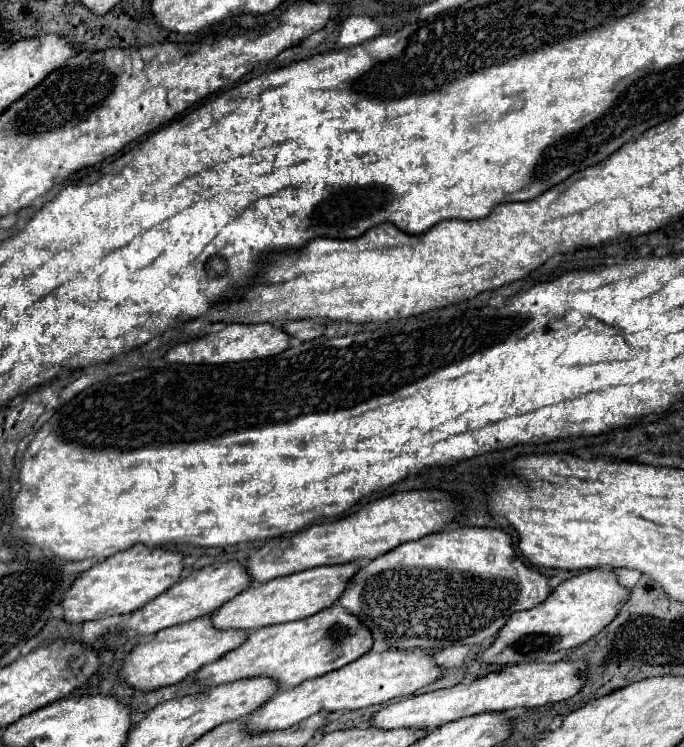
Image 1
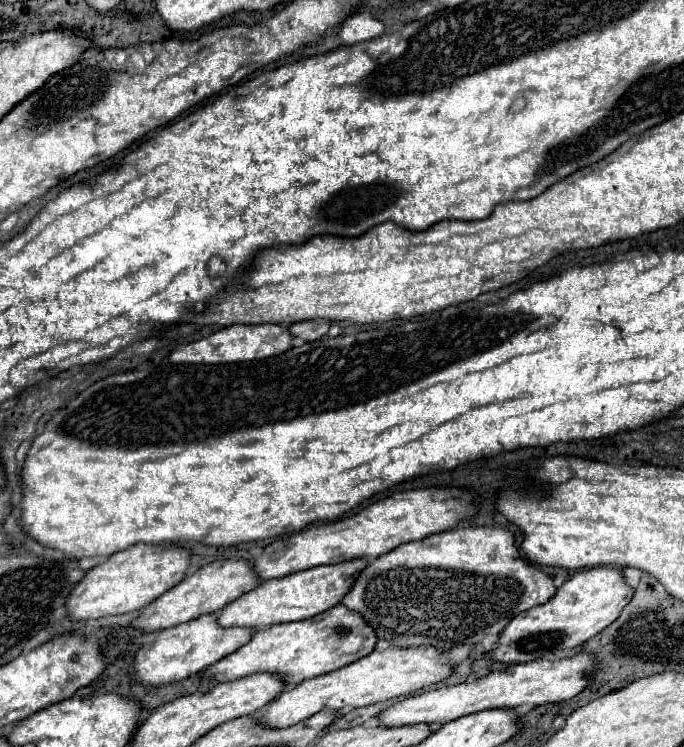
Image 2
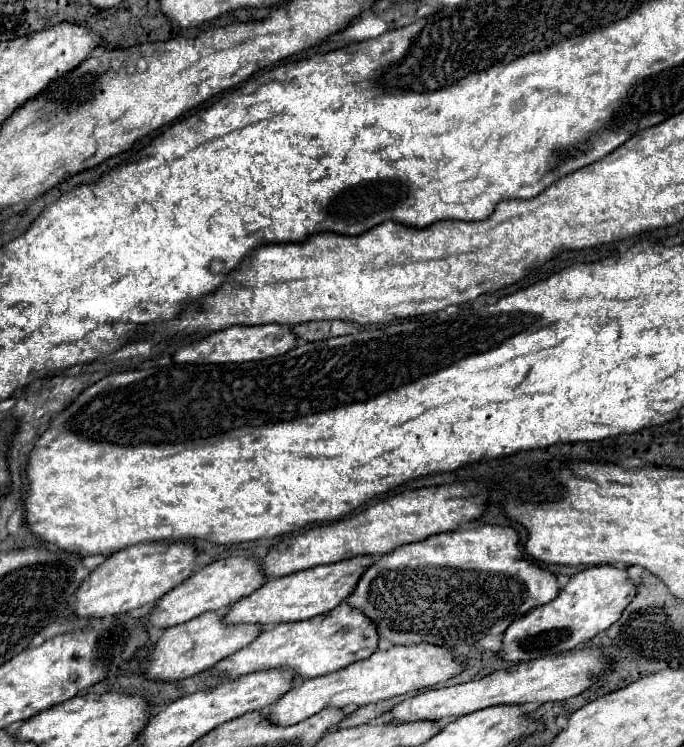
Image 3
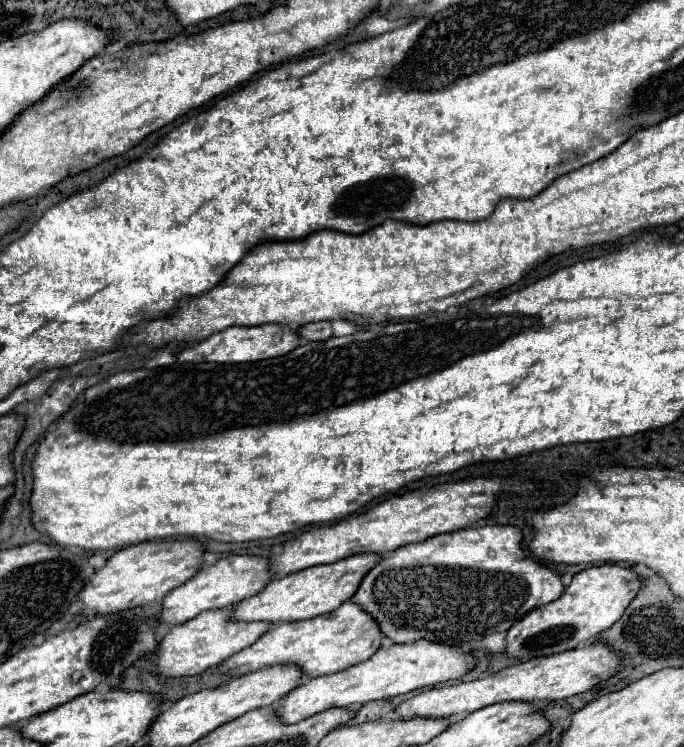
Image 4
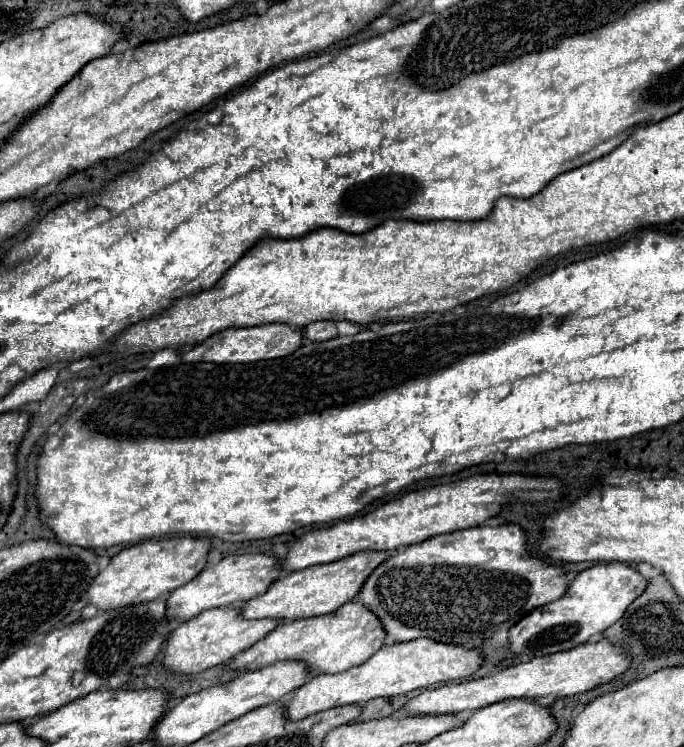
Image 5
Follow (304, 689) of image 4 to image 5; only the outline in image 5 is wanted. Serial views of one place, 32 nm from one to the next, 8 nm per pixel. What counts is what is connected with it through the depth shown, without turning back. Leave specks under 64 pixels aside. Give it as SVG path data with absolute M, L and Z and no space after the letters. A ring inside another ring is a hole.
M418 638L412 642L396 642L392 646L382 646L370 660L362 666L350 668L340 674L324 674L310 678L302 688L298 688L288 700L288 718L300 720L304 716L316 714L344 704L364 704L372 698L388 698L412 692L416 688L434 686L450 680L464 680L472 676L484 662L484 654L478 648L464 648L458 644L434 642L428 638Z

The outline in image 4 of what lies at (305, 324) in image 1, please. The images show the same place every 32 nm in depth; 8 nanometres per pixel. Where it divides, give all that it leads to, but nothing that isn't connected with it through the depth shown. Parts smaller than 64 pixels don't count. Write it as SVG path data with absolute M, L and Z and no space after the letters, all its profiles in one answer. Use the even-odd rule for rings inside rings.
M310 322L300 328L300 336L306 340L328 340L334 336L332 322Z

